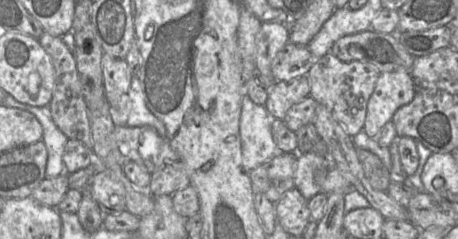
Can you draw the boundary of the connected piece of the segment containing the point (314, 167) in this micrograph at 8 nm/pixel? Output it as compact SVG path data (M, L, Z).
M314 152L298 154L294 173L294 188L296 188L305 199L309 200L321 192L315 181L315 173L321 168L326 168L327 165L328 163L324 155Z

